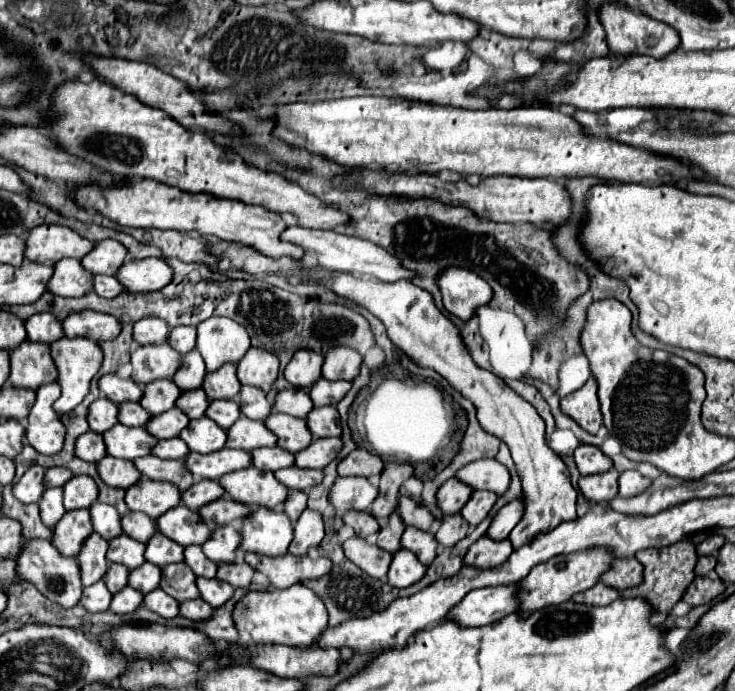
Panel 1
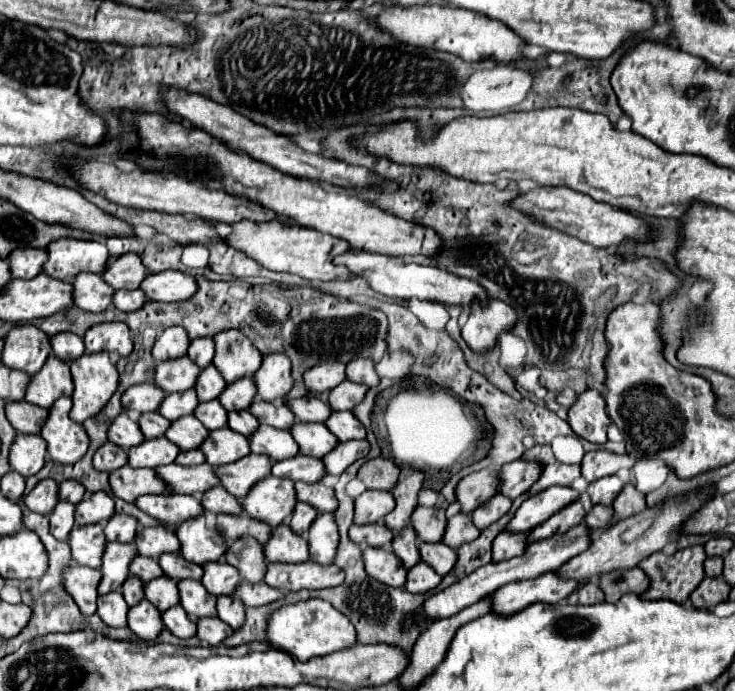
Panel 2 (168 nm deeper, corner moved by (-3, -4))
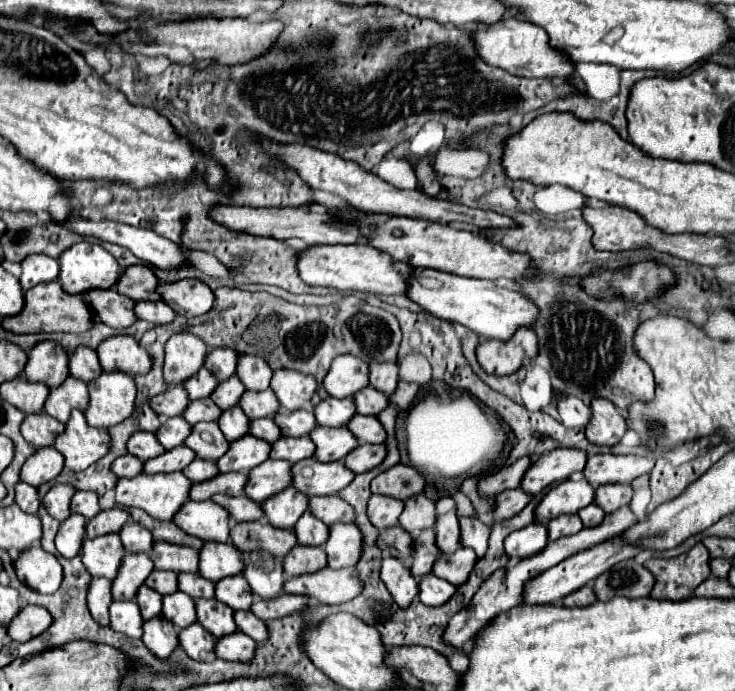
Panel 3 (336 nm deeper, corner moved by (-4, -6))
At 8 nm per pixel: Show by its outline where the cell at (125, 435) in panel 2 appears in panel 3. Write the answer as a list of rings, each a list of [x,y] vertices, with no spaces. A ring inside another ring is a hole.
[[[140,431],[138,435],[130,437],[128,451],[130,451],[130,455],[136,455],[142,461],[148,461],[152,457],[158,457],[158,455],[166,453],[166,449],[158,443],[156,435],[154,433],[146,433],[146,431]]]

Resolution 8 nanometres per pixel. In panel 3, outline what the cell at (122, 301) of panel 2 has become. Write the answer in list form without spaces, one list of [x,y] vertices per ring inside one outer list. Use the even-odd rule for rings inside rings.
[[[142,301],[142,303],[136,303],[134,307],[138,319],[144,319],[144,321],[150,321],[154,325],[170,325],[176,317],[176,313],[164,303],[164,301]]]

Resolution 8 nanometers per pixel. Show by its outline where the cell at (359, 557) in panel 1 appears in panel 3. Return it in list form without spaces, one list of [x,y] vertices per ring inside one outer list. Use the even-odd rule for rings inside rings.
[[[384,557],[380,577],[386,583],[392,599],[398,603],[398,607],[410,607],[412,599],[418,595],[418,581],[412,577],[410,569],[398,563],[398,559]]]

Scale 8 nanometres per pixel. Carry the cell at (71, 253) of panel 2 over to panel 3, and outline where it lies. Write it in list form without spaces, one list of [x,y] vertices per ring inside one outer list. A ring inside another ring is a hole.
[[[86,241],[66,249],[60,255],[58,263],[58,281],[72,295],[88,293],[92,289],[112,289],[124,273],[124,269],[108,251]]]

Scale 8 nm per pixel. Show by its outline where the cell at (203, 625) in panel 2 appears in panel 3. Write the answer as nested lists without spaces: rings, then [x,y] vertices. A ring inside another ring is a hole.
[[[236,631],[234,635],[226,635],[226,639],[218,639],[214,653],[224,661],[250,663],[254,659],[254,651],[256,651],[254,639]]]

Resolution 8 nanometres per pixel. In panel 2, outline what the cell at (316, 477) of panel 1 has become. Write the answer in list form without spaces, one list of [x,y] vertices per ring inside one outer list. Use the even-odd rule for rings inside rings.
[[[297,481],[295,483],[295,491],[297,491],[297,499],[299,501],[305,501],[305,503],[313,505],[321,513],[325,513],[325,511],[331,513],[333,509],[337,509],[335,491],[333,491],[333,487],[327,487],[323,481],[319,481],[319,483]]]

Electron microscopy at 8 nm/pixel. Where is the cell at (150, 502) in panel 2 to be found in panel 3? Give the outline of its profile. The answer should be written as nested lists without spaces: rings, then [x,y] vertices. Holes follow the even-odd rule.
[[[214,501],[186,503],[186,507],[182,507],[182,511],[178,511],[178,515],[174,517],[174,523],[188,535],[198,537],[202,541],[228,541],[230,515],[224,507]]]

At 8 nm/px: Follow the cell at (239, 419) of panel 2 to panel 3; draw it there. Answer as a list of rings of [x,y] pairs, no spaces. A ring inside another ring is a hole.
[[[254,419],[250,423],[250,435],[260,437],[260,439],[264,439],[268,443],[274,443],[274,441],[278,441],[282,437],[282,433],[280,433],[278,425],[274,423],[274,419]]]

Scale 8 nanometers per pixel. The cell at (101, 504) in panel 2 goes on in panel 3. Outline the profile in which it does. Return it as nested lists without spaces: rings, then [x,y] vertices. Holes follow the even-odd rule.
[[[112,507],[86,523],[86,535],[94,539],[108,533],[120,533],[120,529],[128,523],[128,519],[130,519],[130,513],[126,509]]]

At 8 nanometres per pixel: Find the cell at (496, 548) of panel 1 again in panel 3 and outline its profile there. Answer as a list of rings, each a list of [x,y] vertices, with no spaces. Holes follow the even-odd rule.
[[[536,523],[510,533],[504,541],[506,553],[510,559],[514,559],[514,557],[524,559],[524,557],[536,555],[538,551],[542,551],[546,547],[546,543],[548,543],[548,529],[542,525],[536,525]]]

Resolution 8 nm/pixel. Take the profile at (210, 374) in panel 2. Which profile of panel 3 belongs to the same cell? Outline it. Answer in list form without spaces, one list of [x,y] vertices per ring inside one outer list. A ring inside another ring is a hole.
[[[234,377],[234,379],[226,379],[226,383],[220,383],[220,387],[218,387],[218,391],[214,391],[212,399],[224,411],[224,409],[238,405],[244,391],[246,391],[246,387],[242,385],[242,381],[238,377]]]

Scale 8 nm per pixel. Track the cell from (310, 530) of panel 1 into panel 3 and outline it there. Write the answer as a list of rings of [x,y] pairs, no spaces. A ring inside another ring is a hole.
[[[336,523],[330,527],[330,539],[324,545],[328,553],[328,565],[332,569],[354,567],[362,557],[362,533],[352,523]]]

